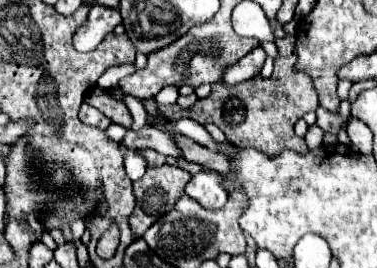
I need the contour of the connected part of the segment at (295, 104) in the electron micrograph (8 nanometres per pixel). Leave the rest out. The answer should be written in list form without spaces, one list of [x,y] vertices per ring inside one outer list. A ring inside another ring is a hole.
[[[285,35],[277,39],[275,45],[279,49],[279,59],[275,61],[275,71],[269,79],[261,79],[257,75],[239,85],[227,87],[225,83],[217,83],[213,85],[211,95],[205,99],[199,99],[191,109],[181,109],[179,105],[173,105],[173,107],[159,107],[159,113],[173,121],[179,121],[181,117],[189,117],[201,125],[215,123],[225,133],[229,143],[255,147],[257,151],[263,151],[269,157],[275,157],[285,149],[291,149],[301,155],[307,153],[307,145],[301,137],[293,133],[293,125],[307,111],[315,111],[319,107],[317,93],[313,89],[309,75],[293,71],[293,65],[297,61],[295,37]]]

